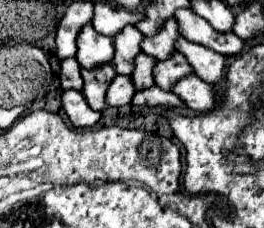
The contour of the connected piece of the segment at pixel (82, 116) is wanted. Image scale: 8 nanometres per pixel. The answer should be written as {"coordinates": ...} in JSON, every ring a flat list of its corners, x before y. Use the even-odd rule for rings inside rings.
{"coordinates":[[64,90,62,94,62,108,70,116,70,122,76,128,90,128,100,120,100,112,92,110,84,98,82,92,78,90]]}

